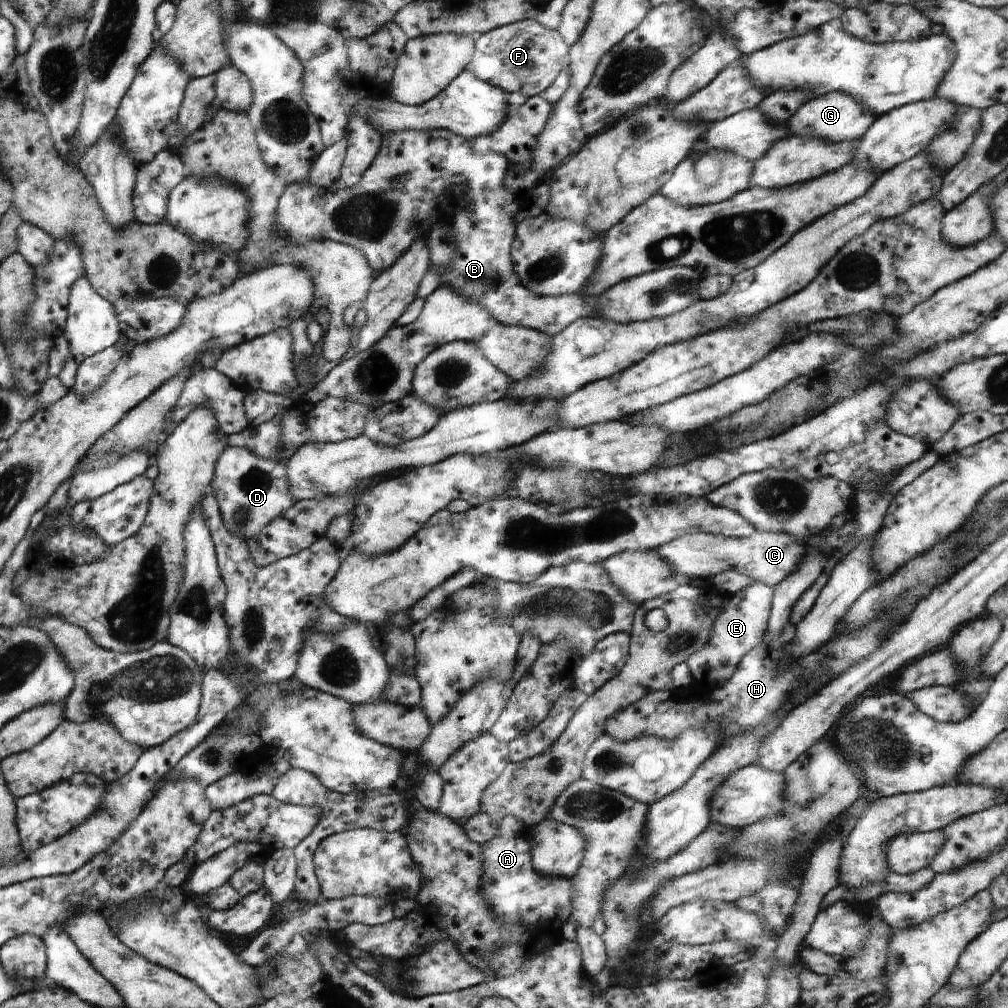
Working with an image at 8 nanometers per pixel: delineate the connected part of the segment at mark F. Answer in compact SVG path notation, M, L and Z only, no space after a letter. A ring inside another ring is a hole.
M524 19L482 33L465 70L508 93L516 92L530 98L540 95L556 80L559 72L569 64L568 54L569 46L558 30Z

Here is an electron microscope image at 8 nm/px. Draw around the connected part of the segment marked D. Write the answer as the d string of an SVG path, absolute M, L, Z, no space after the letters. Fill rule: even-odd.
M226 446L218 458L209 488L214 490L226 528L246 542L258 536L268 522L278 517L278 514L286 513L297 502L294 496L290 496L284 462L260 458L248 448L240 446Z

